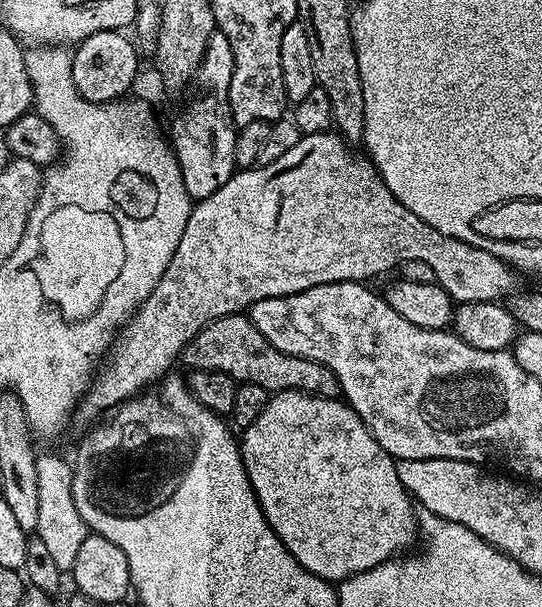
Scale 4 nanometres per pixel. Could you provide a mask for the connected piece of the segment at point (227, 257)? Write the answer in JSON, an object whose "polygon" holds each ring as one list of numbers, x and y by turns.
{"polygon":[[331,130,313,135,302,135,297,145,287,150,285,154,281,154,275,162,265,165,259,164,254,168,240,169,231,176,229,182,225,182,224,186,221,186,221,189,215,191,214,194,209,194,209,198,196,201,192,205,189,221,185,222,185,231,181,234,181,242,177,242,177,250,173,254,165,274,161,274,161,282,157,282,157,286,153,286,153,294,149,294,149,298,145,298,145,302,141,302,141,306,135,310,135,315,123,325,121,331,116,335,115,342,109,349,109,355,102,365,102,368,104,366,103,373,101,373,101,368,98,375,94,377,93,383,83,393,73,413,74,419,77,418,81,423,90,425,100,414,106,413,115,405,123,403,140,390,162,381,166,377,163,375,170,370,171,363,180,359,183,348,206,324,212,324,213,321,222,316,246,313,253,305,265,298,285,297,289,294,300,293,301,290,312,289,313,286,325,286,329,282,345,282,346,280,371,282,374,276,379,276,382,272,394,273,399,265,405,262,425,262,425,266,429,266,433,270,435,283,440,284,451,295,451,299,456,305,489,302,490,300,499,302,510,297,516,291,515,279,517,279,517,273,511,265,506,264,504,260,493,254,489,254,489,250,469,246,469,242,461,242,461,238,449,238,449,234,441,234,441,230,433,230,433,226,429,226,429,222,421,222,421,218,417,218,417,214,413,214,413,210,405,210,405,206,401,206,401,202,397,202,397,198,393,198,389,186,385,186,385,182,379,177,379,172,370,159,363,158,363,161,359,161,347,148,350,148,348,141]]}

